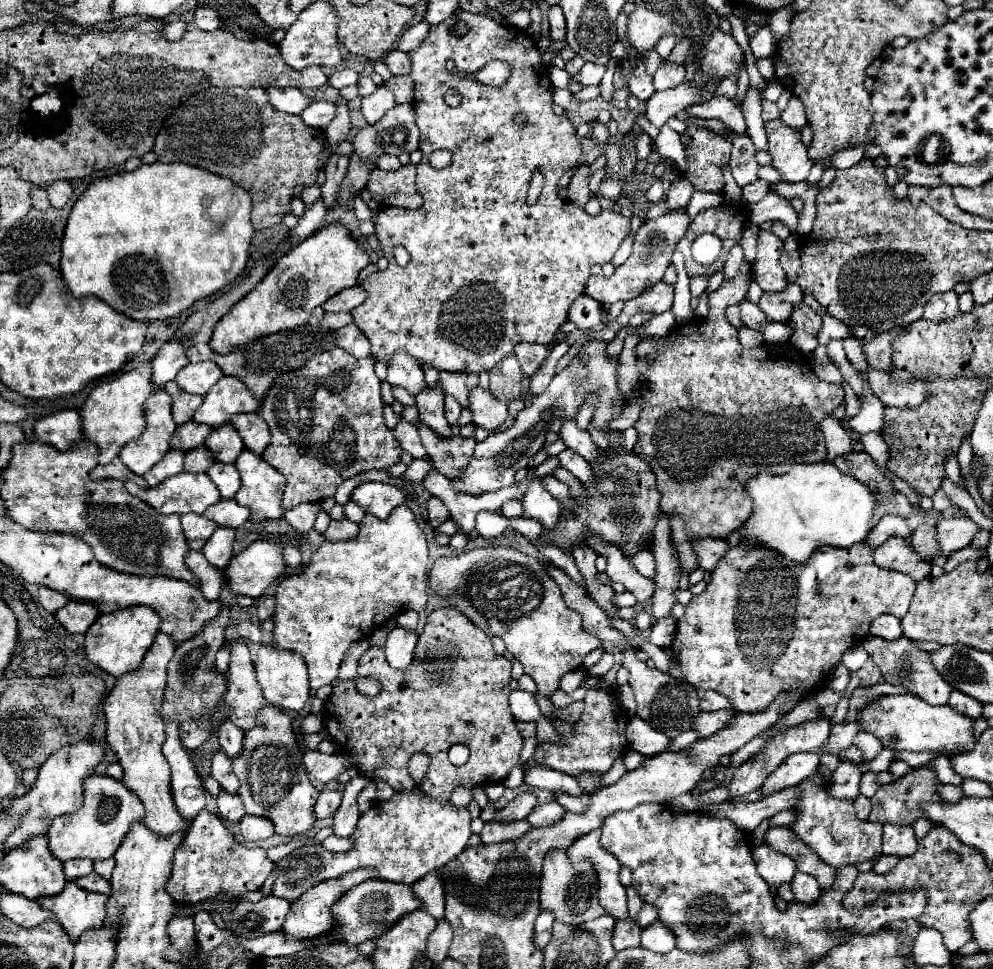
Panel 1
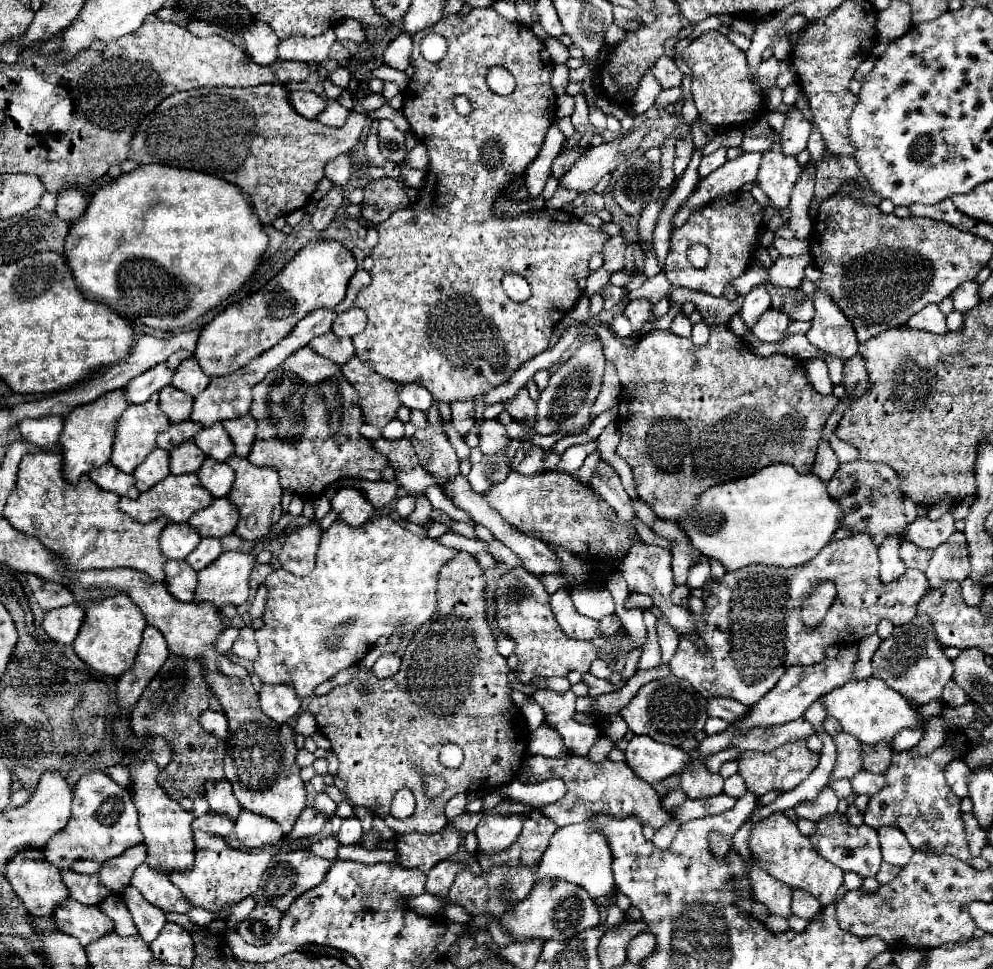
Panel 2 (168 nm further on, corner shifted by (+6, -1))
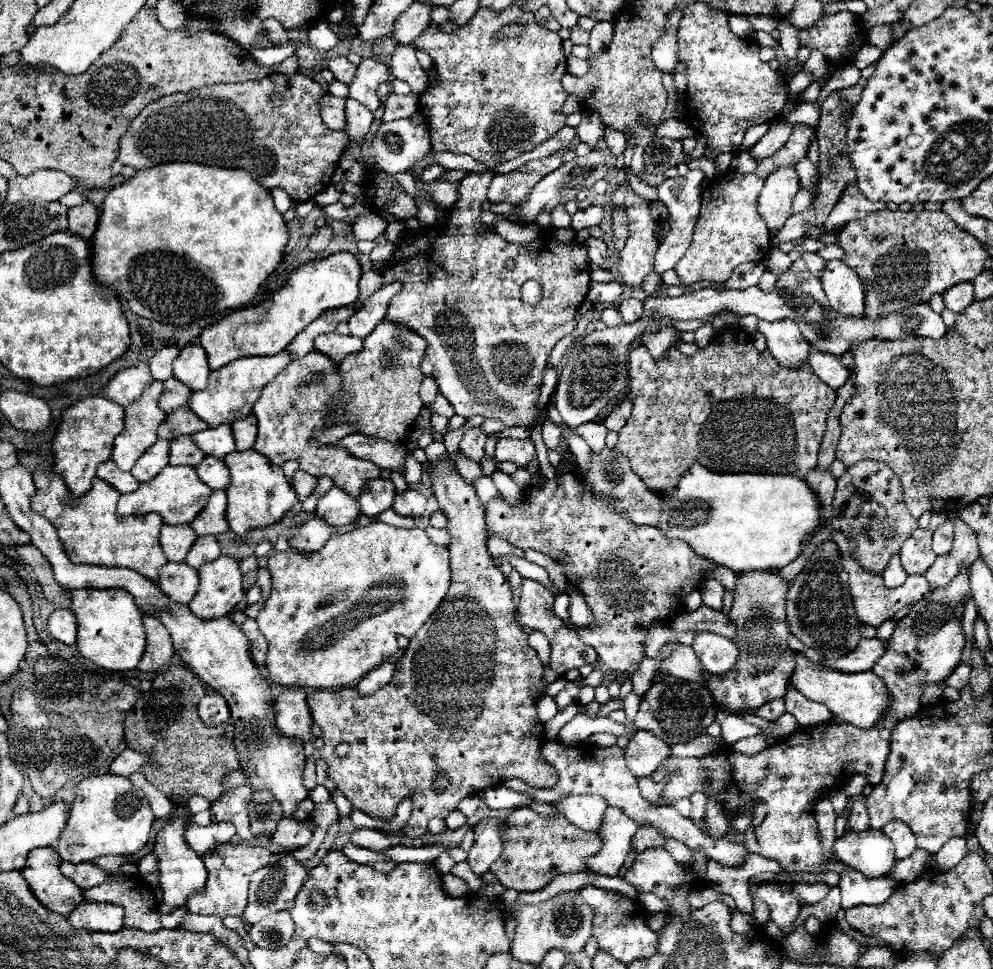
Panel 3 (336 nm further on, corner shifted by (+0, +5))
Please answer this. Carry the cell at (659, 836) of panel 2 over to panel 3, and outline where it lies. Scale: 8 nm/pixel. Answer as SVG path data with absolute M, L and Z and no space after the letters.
M666 839L664 841L664 849L680 863L680 865L688 865L690 861L692 861L692 853L690 853L690 849L684 845L684 843L680 843L680 841L674 841L674 839Z

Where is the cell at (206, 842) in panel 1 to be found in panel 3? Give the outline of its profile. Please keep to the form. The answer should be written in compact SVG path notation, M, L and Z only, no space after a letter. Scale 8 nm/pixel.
M224 843L214 847L210 853L204 855L204 865L208 871L208 879L206 885L200 893L194 893L188 903L186 909L190 913L202 913L202 915L218 915L218 917L228 917L228 915L242 915L244 907L246 907L246 899L248 899L248 885L250 885L250 875L254 871L258 871L260 867L266 867L270 863L270 859L274 857L274 853L266 847L260 845L232 845L232 843Z

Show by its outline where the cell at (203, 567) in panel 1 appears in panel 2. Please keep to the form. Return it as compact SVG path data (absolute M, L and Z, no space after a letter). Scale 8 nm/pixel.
M166 561L164 585L168 593L178 601L192 601L198 573L186 561Z

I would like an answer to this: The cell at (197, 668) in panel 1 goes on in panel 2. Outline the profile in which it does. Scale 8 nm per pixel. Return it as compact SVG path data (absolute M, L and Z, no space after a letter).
M170 655L132 709L130 729L138 739L146 737L154 739L156 735L164 735L168 743L174 743L174 759L158 775L160 787L174 801L180 801L182 797L198 799L202 797L202 787L206 781L224 779L224 765L222 765L226 753L224 741L206 733L198 721L200 713L208 705L210 705L210 687L202 675L200 663Z

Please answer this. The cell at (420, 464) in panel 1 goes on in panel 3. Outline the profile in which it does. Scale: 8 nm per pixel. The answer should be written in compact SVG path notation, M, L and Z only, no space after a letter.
M372 479L366 481L362 487L362 499L360 499L360 511L368 517L374 517L386 509L392 507L396 497L396 489L392 481L386 479Z

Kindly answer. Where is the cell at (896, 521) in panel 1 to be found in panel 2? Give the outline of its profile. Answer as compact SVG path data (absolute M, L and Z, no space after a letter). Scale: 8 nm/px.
M944 513L940 519L932 521L928 517L918 517L914 523L908 525L908 531L904 539L916 543L922 549L936 549L940 543L944 543L952 533L956 531L954 527L954 517L952 513Z

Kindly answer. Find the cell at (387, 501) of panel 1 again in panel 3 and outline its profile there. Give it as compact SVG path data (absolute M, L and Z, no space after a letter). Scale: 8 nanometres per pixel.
M332 487L324 497L318 499L316 515L324 517L334 527L352 525L360 515L360 503L344 489Z

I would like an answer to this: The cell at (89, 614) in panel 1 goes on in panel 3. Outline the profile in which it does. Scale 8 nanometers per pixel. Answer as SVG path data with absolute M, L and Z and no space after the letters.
M56 609L48 617L48 629L54 635L54 639L72 645L76 641L76 615L72 615L70 609Z

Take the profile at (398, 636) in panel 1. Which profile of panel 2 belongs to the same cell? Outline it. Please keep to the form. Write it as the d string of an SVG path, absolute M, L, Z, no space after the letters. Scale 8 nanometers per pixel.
M390 653L390 655L384 655L384 657L380 657L380 659L376 661L372 673L374 673L378 679L388 679L388 677L392 677L394 673L398 673L398 669L400 669L400 657L396 657L396 655Z

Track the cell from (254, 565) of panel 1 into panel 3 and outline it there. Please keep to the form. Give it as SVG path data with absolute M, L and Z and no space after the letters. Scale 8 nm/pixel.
M220 555L216 561L210 561L198 569L200 575L200 587L194 599L188 603L190 611L198 615L200 619L214 619L214 617L224 617L232 609L240 605L244 599L244 587L242 587L242 571L238 565L238 559L230 555Z

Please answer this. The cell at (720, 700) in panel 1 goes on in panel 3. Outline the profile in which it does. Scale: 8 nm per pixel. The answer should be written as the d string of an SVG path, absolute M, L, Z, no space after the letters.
M772 699L772 701L764 703L762 707L750 709L750 711L746 711L746 713L756 715L756 717L762 717L762 719L766 719L766 721L774 721L774 719L778 719L778 717L784 713L784 699Z

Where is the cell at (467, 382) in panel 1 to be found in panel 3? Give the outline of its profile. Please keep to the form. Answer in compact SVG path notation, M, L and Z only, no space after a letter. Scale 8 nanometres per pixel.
M468 427L462 435L460 441L460 449L464 451L464 455L468 455L472 461L480 463L482 455L484 455L484 439L486 433L482 431L482 427Z

